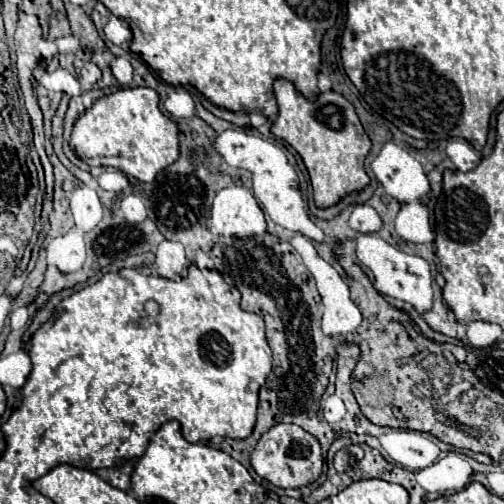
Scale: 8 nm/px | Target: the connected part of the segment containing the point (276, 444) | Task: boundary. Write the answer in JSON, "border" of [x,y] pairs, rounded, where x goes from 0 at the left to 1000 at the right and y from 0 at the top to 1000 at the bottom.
{"border":[[[552,839],[516,867],[512,883],[496,903],[496,919],[520,950],[536,954],[548,966],[579,966],[579,970],[623,958],[635,946],[643,923],[631,871],[611,855],[603,855],[599,847],[571,839]]]}

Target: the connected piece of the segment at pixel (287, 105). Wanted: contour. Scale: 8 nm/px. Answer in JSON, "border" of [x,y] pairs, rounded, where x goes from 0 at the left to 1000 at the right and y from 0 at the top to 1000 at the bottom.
{"border":[[[567,157],[544,161],[544,188],[552,196],[556,220],[540,248],[540,268],[579,288],[599,312],[619,359],[627,411],[659,411],[687,387],[718,379],[730,367],[722,315],[734,300],[734,276],[722,264],[698,204],[663,181],[639,185],[631,200],[619,204],[603,196],[603,188],[595,188]]]}

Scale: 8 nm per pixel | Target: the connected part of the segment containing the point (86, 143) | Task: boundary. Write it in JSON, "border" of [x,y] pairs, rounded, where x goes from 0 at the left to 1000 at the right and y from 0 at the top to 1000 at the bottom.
{"border":[[[266,173],[194,196],[147,248],[139,292],[175,327],[230,331],[250,351],[286,363],[353,315],[353,248],[313,212],[313,188],[298,173]]]}

